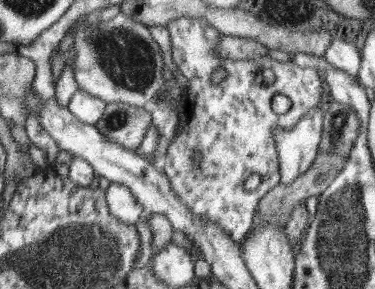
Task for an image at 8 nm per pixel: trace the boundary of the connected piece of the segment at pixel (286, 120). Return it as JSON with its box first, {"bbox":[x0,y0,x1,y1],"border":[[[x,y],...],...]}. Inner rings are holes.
{"bbox":[163,17,321,243],"border":[[[181,17],[172,20],[166,26],[171,34],[172,59],[181,73],[189,81],[188,89],[181,91],[179,96],[178,125],[176,136],[169,144],[163,171],[171,181],[171,187],[181,203],[197,217],[213,221],[221,225],[222,231],[235,243],[245,239],[253,222],[257,220],[258,205],[261,198],[283,179],[279,175],[279,161],[277,161],[276,145],[279,131],[295,128],[309,111],[313,111],[321,101],[321,79],[312,67],[301,67],[293,61],[278,61],[269,55],[255,56],[249,60],[215,59],[217,42],[221,40],[221,31],[215,25],[196,18]],[[221,66],[227,70],[227,76],[219,83],[213,83],[213,73]],[[262,69],[272,69],[275,74],[274,87],[265,83],[256,83],[255,77]],[[275,94],[287,96],[293,105],[285,114],[273,112],[271,100]],[[259,175],[261,182],[254,191],[245,189],[249,185],[249,177]]]}

